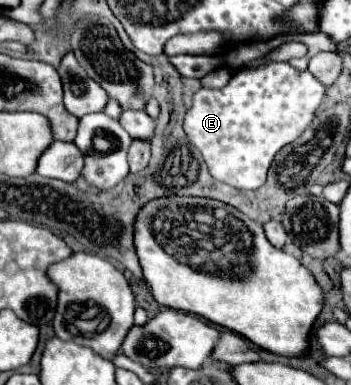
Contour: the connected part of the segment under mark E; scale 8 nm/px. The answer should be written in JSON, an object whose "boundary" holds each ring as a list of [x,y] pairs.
{"boundary":[[[287,62],[237,70],[225,88],[202,88],[195,93],[183,130],[205,158],[215,180],[239,190],[257,190],[265,184],[275,154],[313,122],[313,114],[317,114],[327,91],[308,70],[297,70]]]}

